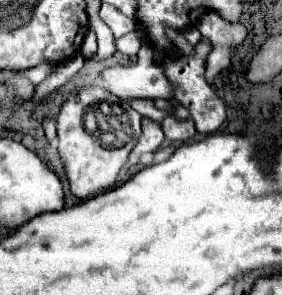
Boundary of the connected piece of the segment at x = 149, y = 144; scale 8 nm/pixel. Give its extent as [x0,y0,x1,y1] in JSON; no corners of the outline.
[126,119,164,167]

